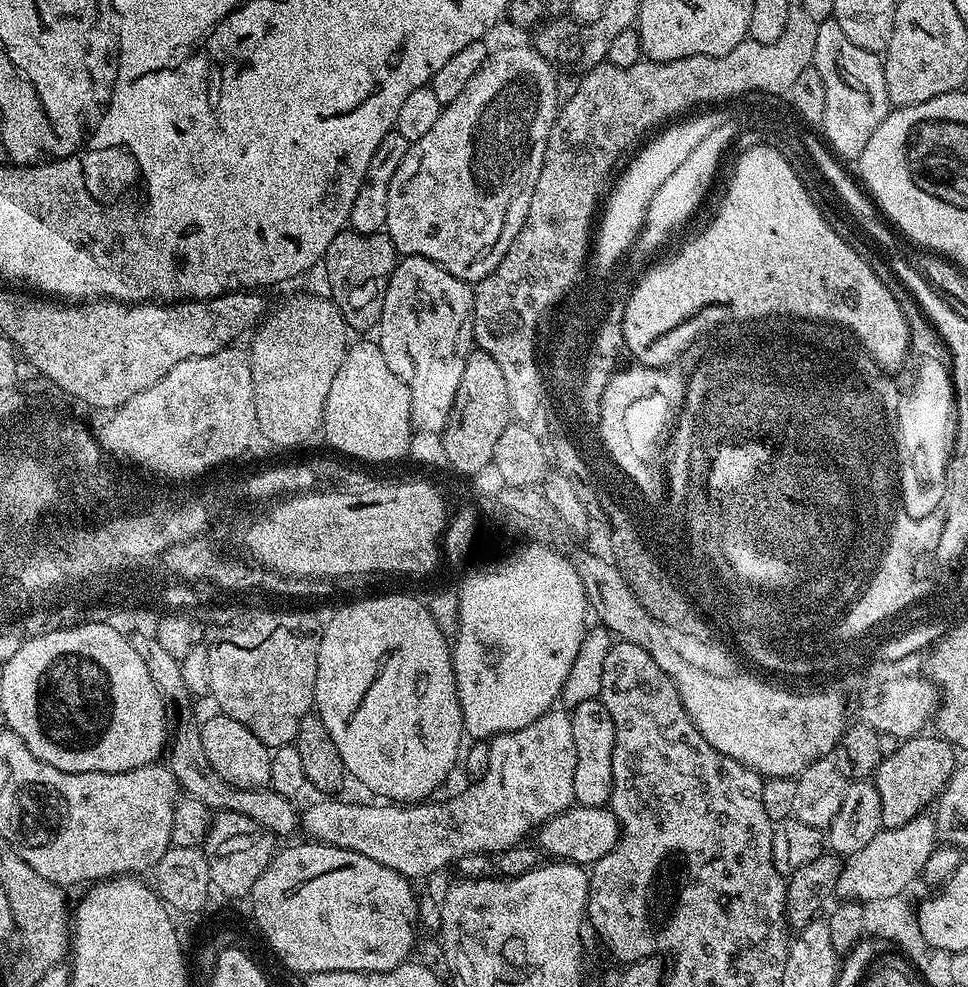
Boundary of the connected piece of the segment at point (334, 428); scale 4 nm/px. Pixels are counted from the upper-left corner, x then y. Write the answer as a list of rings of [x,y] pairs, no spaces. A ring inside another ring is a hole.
[[[364,338],[361,344],[353,343],[349,347],[342,366],[338,366],[338,374],[334,374],[334,382],[330,382],[330,394],[326,394],[322,436],[328,439],[332,448],[341,452],[341,457],[353,456],[356,460],[369,460],[372,464],[384,464],[387,460],[405,459],[409,455],[411,434],[414,431],[412,422],[412,399],[410,390],[390,366],[386,366],[386,358],[382,354],[379,343],[375,339]]]

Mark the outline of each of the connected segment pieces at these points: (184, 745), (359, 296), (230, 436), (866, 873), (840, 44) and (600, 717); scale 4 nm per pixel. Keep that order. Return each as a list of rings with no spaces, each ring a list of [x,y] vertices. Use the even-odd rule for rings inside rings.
[[[184,722],[173,731],[168,750],[168,767],[176,778],[177,785],[189,796],[197,798],[209,811],[234,811],[258,821],[273,835],[288,836],[299,829],[299,811],[289,797],[278,794],[271,788],[232,787],[224,778],[219,777],[214,766],[210,765],[203,749],[202,738],[197,723]]]
[[[345,230],[337,234],[334,242],[330,242],[322,261],[322,269],[324,268],[325,274],[328,275],[328,288],[332,291],[330,299],[333,304],[339,306],[341,314],[344,315],[344,320],[353,333],[364,332],[360,334],[368,334],[371,333],[368,332],[371,328],[373,331],[377,327],[378,305],[384,299],[392,271],[395,270],[397,263],[398,253],[395,246],[392,245],[392,240],[388,237],[387,231],[384,230],[370,234]]]
[[[233,346],[218,350],[218,354],[206,354],[206,358],[186,358],[186,362],[178,362],[178,366],[174,366],[166,378],[154,382],[150,390],[134,394],[130,402],[120,407],[120,416],[116,416],[116,420],[104,428],[104,440],[99,445],[105,453],[113,452],[118,459],[129,460],[161,476],[164,482],[192,482],[195,476],[240,455],[257,434],[252,362],[245,349],[243,352],[240,346]]]
[[[931,815],[915,816],[906,826],[884,828],[870,842],[870,846],[862,846],[840,869],[840,877],[836,883],[835,895],[844,902],[883,902],[892,896],[900,896],[903,888],[912,879],[919,877],[926,866],[926,858],[938,846],[936,821]]]
[[[829,18],[818,29],[818,43],[814,45],[812,62],[818,74],[822,74],[822,83],[826,85],[823,139],[837,157],[845,161],[855,161],[862,154],[862,150],[866,150],[870,134],[878,130],[890,111],[884,61],[877,53],[862,50],[862,46],[854,46],[854,42],[846,38],[842,26]]]
[[[600,699],[587,700],[575,705],[570,712],[574,730],[573,801],[582,808],[603,808],[612,798],[612,779],[614,778],[614,718]]]

